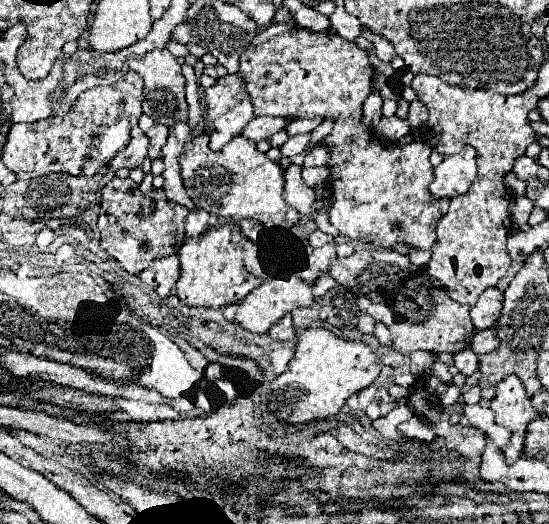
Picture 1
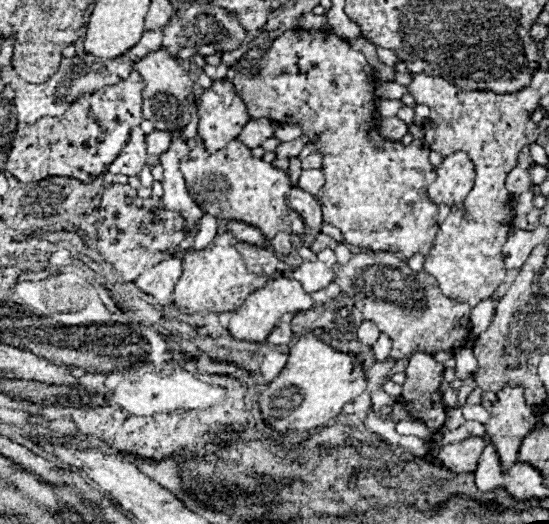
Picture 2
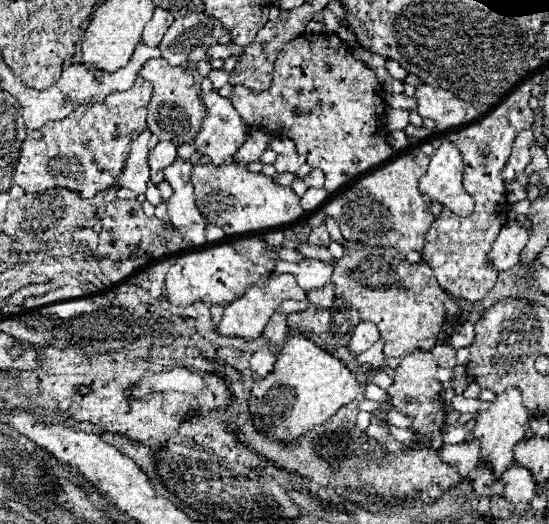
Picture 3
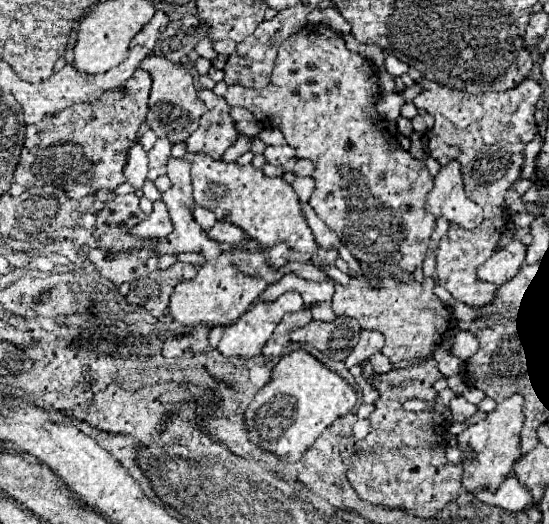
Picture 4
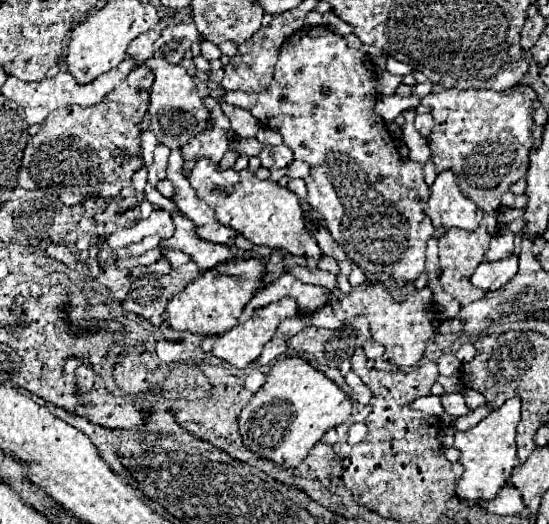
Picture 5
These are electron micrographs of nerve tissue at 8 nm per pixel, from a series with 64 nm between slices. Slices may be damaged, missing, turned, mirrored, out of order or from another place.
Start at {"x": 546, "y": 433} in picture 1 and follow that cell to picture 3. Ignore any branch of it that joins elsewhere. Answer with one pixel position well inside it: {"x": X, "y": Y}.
{"x": 538, "y": 454}

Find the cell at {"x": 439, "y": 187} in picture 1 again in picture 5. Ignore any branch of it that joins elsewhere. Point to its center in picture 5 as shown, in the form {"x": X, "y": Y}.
{"x": 448, "y": 207}

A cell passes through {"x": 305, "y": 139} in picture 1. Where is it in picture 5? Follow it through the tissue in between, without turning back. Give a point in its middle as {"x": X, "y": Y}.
{"x": 273, "y": 158}

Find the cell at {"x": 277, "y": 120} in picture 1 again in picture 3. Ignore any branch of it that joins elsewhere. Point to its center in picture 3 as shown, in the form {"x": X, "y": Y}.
{"x": 260, "y": 140}

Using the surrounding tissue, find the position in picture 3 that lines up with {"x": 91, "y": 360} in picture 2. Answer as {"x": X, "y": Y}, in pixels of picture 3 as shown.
{"x": 86, "y": 350}

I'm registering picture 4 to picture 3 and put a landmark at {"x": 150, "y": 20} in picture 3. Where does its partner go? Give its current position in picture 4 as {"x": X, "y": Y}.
{"x": 148, "y": 16}

